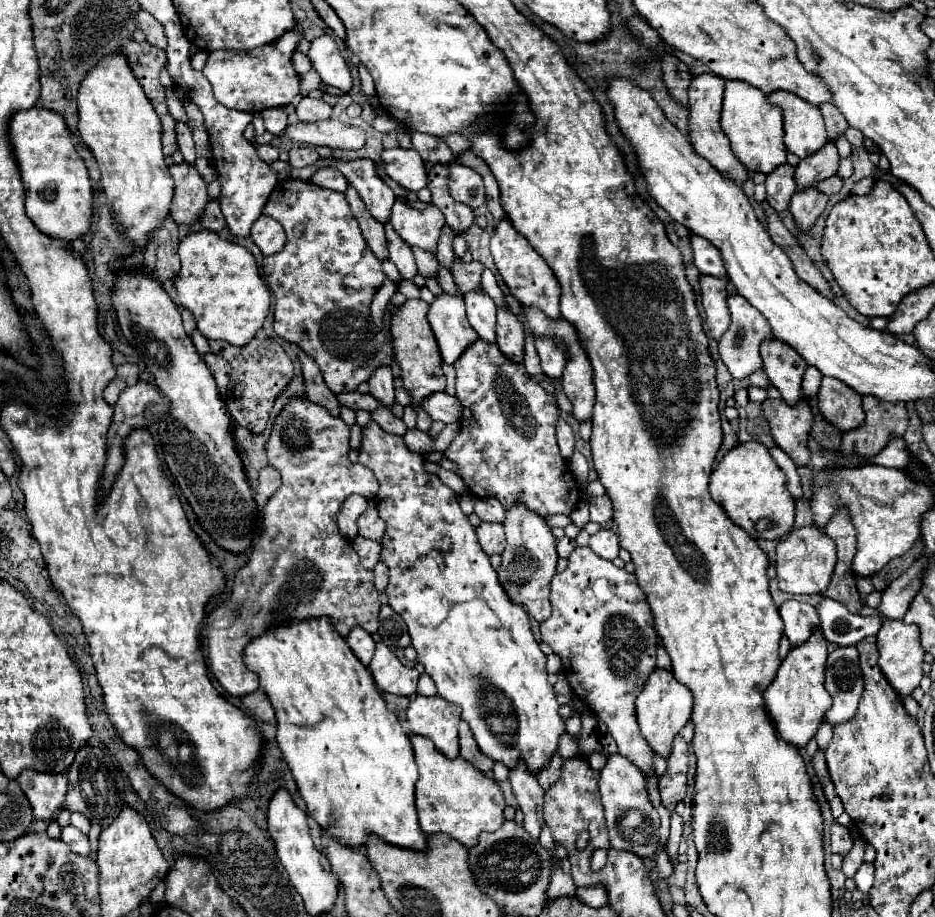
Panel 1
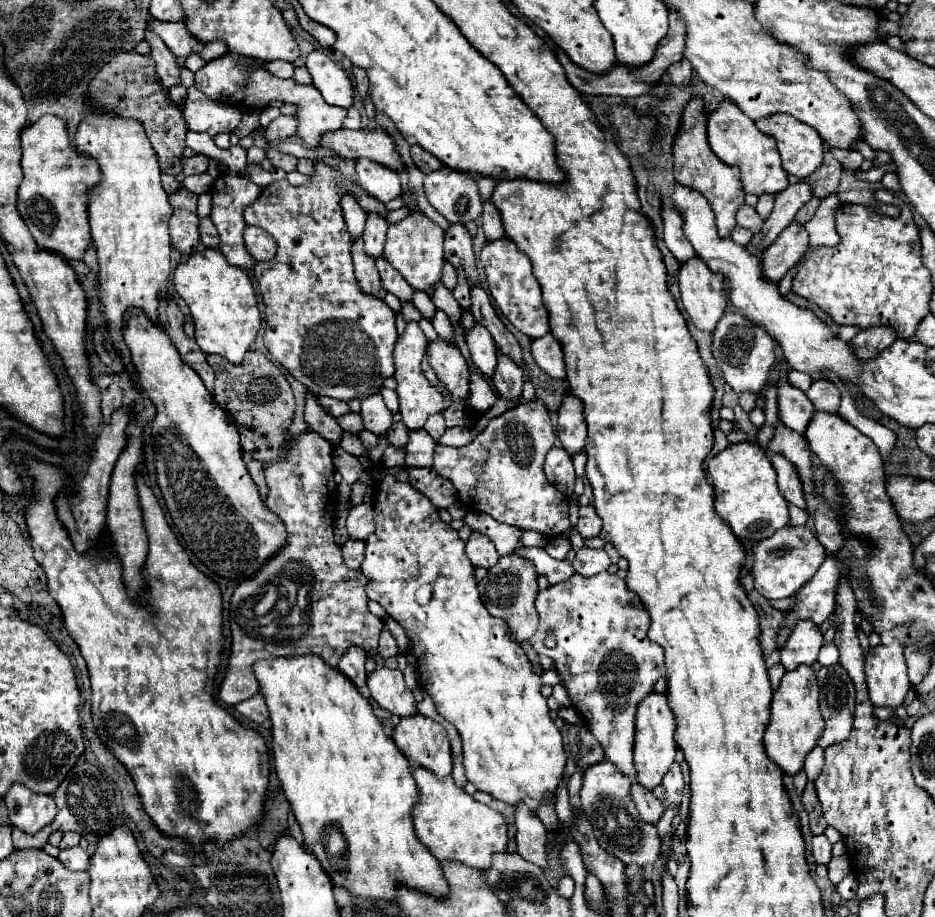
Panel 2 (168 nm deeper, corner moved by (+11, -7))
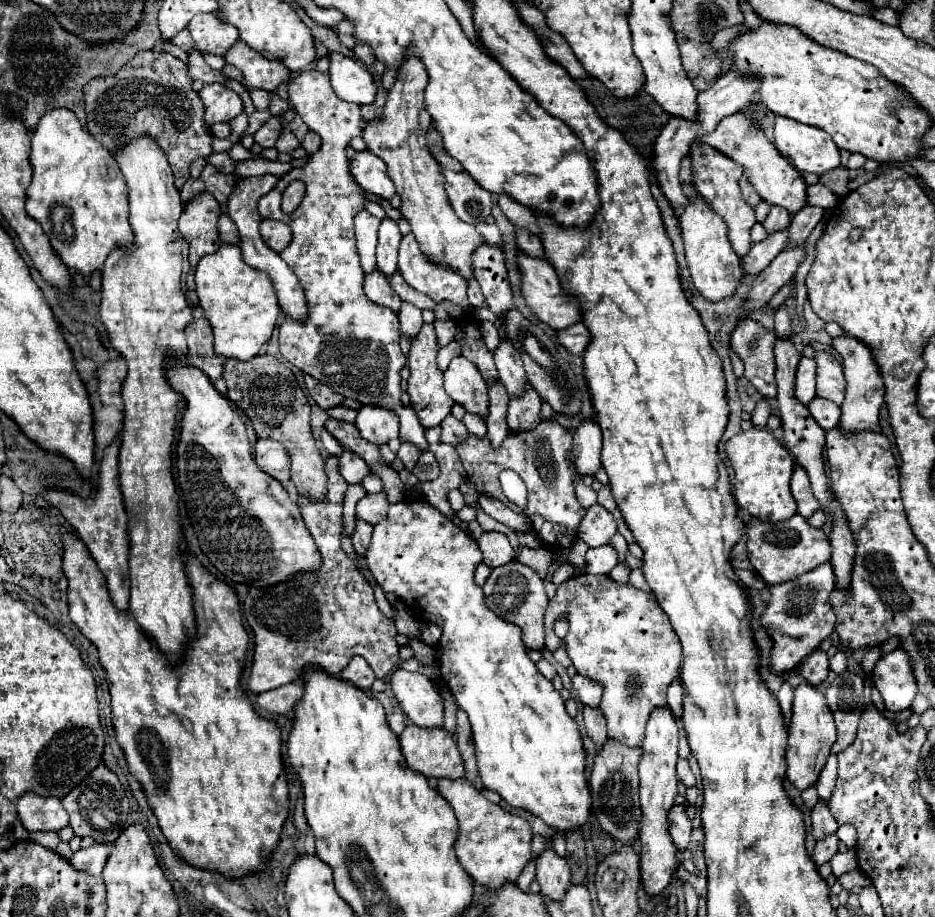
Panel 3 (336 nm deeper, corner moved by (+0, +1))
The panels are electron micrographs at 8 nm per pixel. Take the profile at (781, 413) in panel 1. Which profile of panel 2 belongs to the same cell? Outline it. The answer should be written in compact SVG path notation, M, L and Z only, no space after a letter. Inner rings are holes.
M779 454L771 456L771 462L773 462L773 468L777 472L777 486L779 486L779 492L783 494L783 498L789 504L805 510L803 490L801 490L801 484L799 484L799 476L795 472L795 466L789 464L789 460L785 460Z

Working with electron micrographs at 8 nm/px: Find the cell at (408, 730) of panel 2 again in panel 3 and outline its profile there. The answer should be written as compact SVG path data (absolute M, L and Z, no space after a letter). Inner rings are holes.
M406 726L400 734L400 746L402 754L408 762L408 766L426 778L462 778L464 776L464 760L458 752L456 738L446 732L444 728L418 728L418 726Z

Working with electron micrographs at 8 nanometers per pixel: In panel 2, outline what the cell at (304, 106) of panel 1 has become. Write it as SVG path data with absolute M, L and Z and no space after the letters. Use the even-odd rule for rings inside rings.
M279 116L263 130L263 136L267 142L285 140L289 136L295 136L295 128L297 128L297 124L295 124L293 116Z

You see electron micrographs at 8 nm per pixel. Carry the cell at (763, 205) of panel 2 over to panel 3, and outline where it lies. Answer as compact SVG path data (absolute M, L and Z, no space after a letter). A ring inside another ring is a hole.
M770 206L770 212L766 216L766 220L762 222L764 228L768 232L776 232L782 230L790 224L790 212L786 212L786 208L778 208L778 206Z

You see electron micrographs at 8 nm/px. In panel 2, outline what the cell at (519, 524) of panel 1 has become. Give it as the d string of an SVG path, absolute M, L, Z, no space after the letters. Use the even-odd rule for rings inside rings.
M517 554L503 556L493 568L487 570L487 576L479 582L479 594L483 606L489 610L491 616L503 618L511 630L511 638L521 644L529 640L535 634L535 628L539 624L539 616L535 610L535 596L537 596L537 572L535 566L527 560L523 560Z

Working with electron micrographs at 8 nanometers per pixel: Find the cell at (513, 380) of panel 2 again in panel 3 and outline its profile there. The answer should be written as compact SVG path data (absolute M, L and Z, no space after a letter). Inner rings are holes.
M526 386L520 398L510 398L508 406L508 426L510 430L534 428L540 422L540 396L532 386Z

